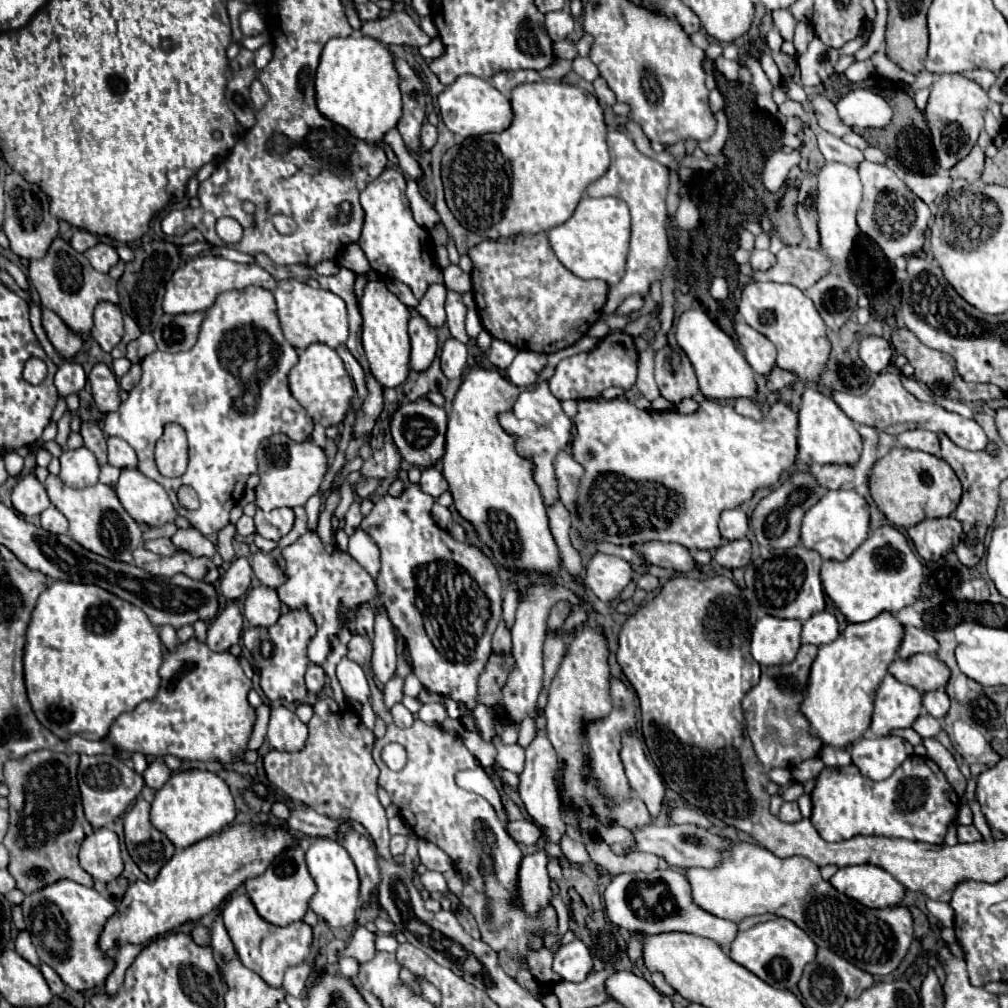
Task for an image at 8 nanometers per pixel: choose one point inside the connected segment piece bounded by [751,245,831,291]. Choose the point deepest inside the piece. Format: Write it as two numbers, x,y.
800,266

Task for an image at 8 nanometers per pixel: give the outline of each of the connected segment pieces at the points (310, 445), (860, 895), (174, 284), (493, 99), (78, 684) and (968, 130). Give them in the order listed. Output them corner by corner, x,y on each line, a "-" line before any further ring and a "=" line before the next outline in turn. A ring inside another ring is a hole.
277,433
267,437
257,449
259,463
259,485
255,487
255,505
263,511
277,507
305,505
309,497
319,493
323,477
327,473
327,455
313,441
291,441
287,435
=
877,865
843,867
829,881
837,891
871,909
895,907
907,891
893,875
=
203,255
187,261
181,265
171,281
167,281
167,293
163,299
163,311
169,315
179,315
179,313
195,313
195,311
207,311
213,307
217,295
231,291
231,289
243,289
249,285
257,285
263,289
273,291
277,281
259,265
243,265
235,263
217,255
=
463,75
453,85
445,87
445,91
439,95
439,107
441,107
441,119
447,125
447,129
461,137
501,133
513,121
509,97
497,91
489,81
475,75
=
55,581
47,587
33,611
27,629
25,647
25,685
35,717
59,739
81,735
87,739
105,739
111,723
141,701
151,701
159,689
159,667
163,663
163,645
157,629
139,609
131,609
127,601
99,589
97,585
=
951,73
951,75
939,75
931,87
931,97
925,109
925,117
931,129
933,145
939,157
941,169
951,169
957,161
969,155
973,145
977,143
977,137
983,129
983,115
989,107
987,93
971,79

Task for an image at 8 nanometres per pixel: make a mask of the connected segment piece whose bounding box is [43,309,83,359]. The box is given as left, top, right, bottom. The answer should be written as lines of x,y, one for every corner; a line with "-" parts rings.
43,309
43,329
47,333
47,339
63,359
75,357
83,345
83,341
71,329
67,329
67,325
63,325
63,321
59,321
59,317
49,309

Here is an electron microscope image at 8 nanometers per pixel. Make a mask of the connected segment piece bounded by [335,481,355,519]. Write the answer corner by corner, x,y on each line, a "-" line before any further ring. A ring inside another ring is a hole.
345,481
345,483
341,485
341,503
339,503
337,511
335,511
335,515
337,515
339,519
343,519
343,517
345,517
345,513
347,513
347,509
349,509
349,505
353,503
353,499
355,499
353,485
349,485
349,483

